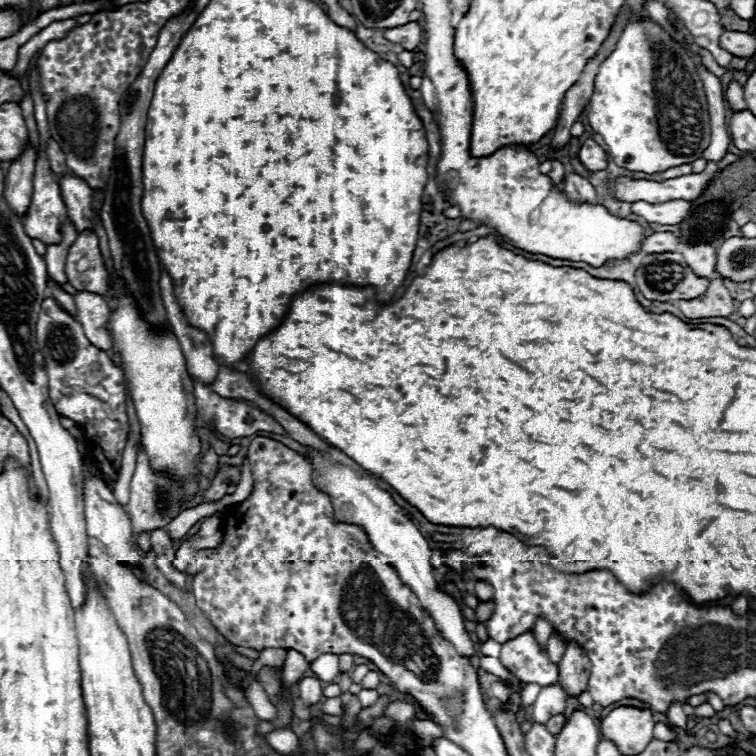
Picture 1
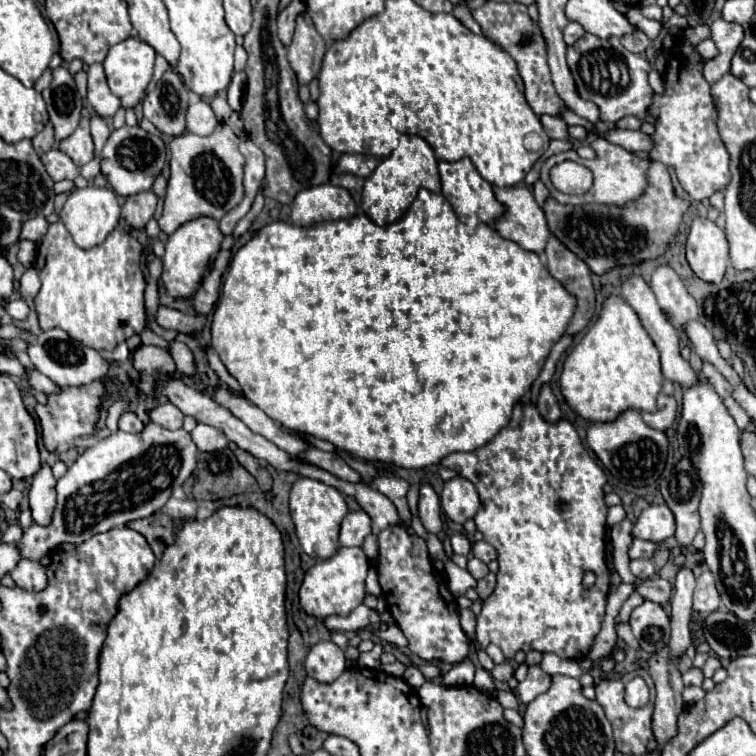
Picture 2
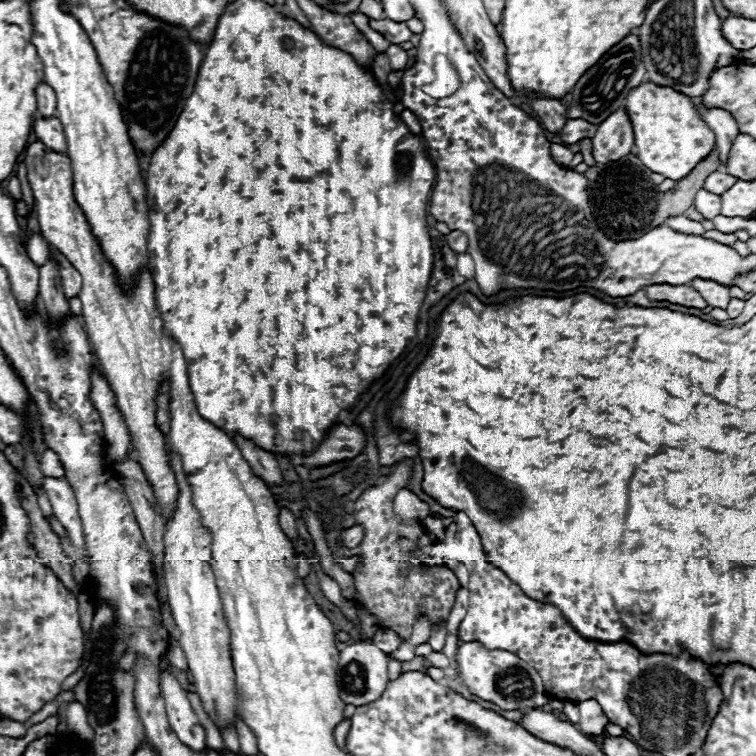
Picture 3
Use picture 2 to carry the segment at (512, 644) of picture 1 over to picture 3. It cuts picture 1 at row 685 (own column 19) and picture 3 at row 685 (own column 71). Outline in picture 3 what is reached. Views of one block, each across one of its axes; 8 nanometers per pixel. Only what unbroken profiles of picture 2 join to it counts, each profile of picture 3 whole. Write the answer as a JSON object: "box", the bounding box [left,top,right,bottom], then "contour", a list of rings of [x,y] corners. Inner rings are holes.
{"box":[456,642,548,710],"contour":[[[464,642],[456,654],[464,684],[478,698],[504,710],[528,710],[548,704],[548,696],[538,672],[508,650],[488,650],[480,642]]]}

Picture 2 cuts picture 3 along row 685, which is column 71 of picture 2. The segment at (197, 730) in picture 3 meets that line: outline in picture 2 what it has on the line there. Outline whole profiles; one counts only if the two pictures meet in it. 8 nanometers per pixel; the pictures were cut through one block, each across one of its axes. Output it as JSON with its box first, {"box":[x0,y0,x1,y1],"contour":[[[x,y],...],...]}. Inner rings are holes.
{"box":[40,148,78,182],"contour":[[[52,148],[52,150],[44,152],[40,158],[42,158],[42,164],[46,166],[46,170],[54,182],[64,180],[64,178],[74,180],[78,176],[78,166],[60,148]]]}

